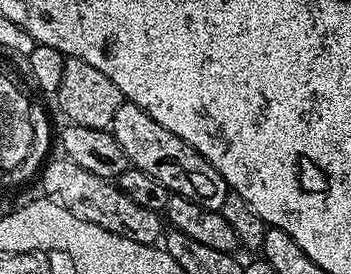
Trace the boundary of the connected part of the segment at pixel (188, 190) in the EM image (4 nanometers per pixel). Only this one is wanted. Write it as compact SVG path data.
M125 100L121 103L112 120L110 131L114 135L114 139L118 139L118 147L122 147L122 151L126 151L129 166L146 171L146 175L154 175L154 179L158 179L158 183L162 183L162 187L166 187L169 194L185 197L202 207L217 211L226 203L226 195L230 190L226 179L222 179L222 175L216 168L201 153L194 151L194 147L190 147L190 143L178 139L178 135L174 135L174 131L166 131L166 127L162 127L162 123L154 123L154 119L150 119L150 115L146 115L146 111L142 111L142 107L138 107L133 101Z

